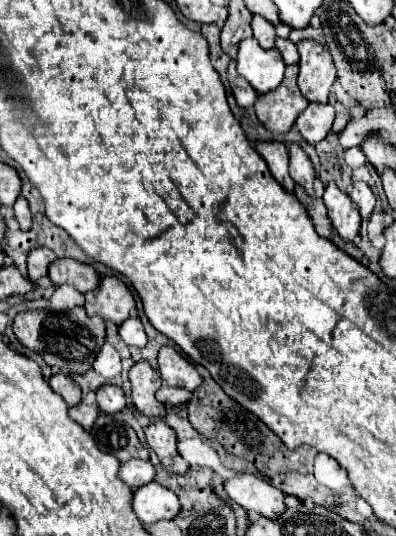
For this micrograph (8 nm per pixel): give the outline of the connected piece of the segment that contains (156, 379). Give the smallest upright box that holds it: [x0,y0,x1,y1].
[130,361,166,417]

